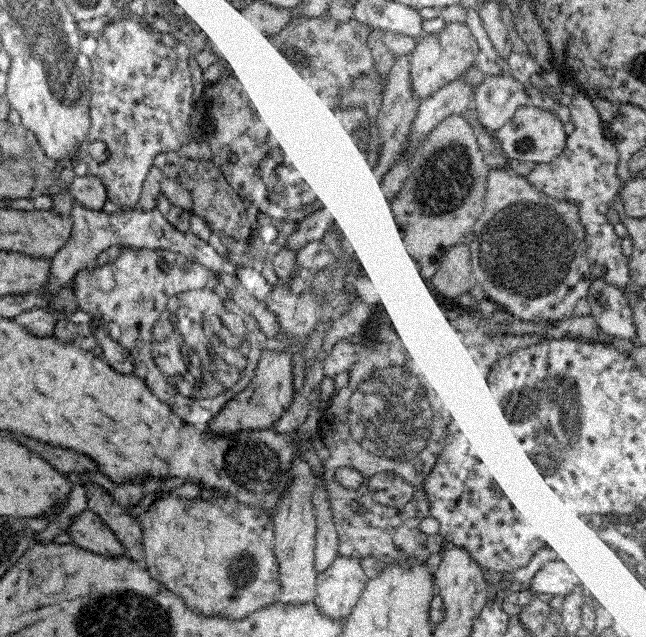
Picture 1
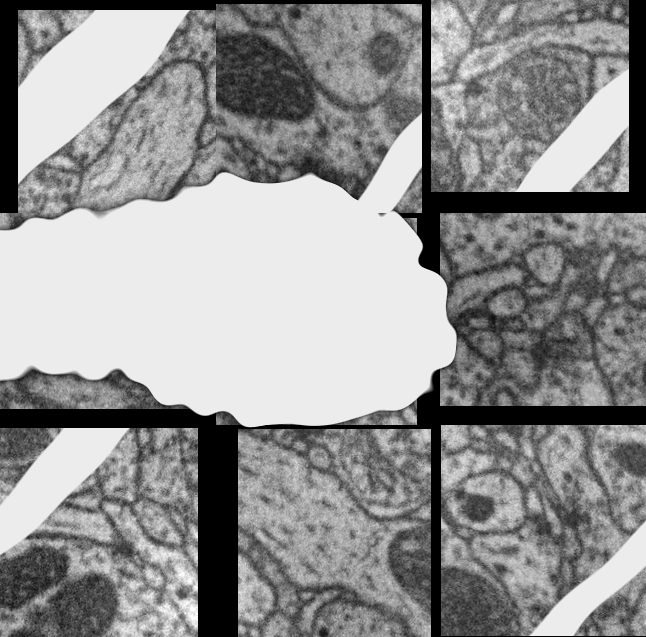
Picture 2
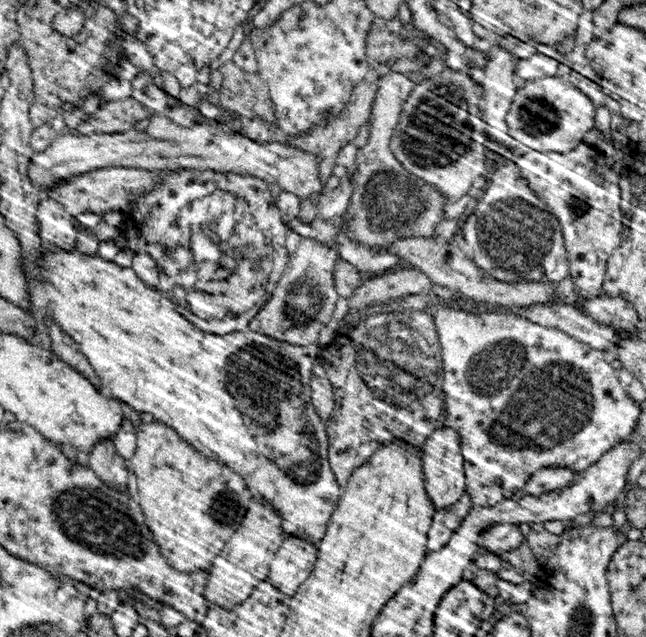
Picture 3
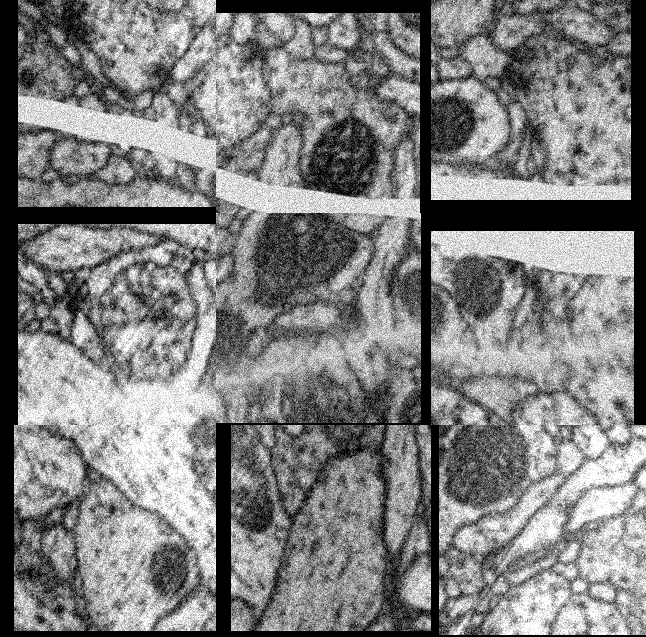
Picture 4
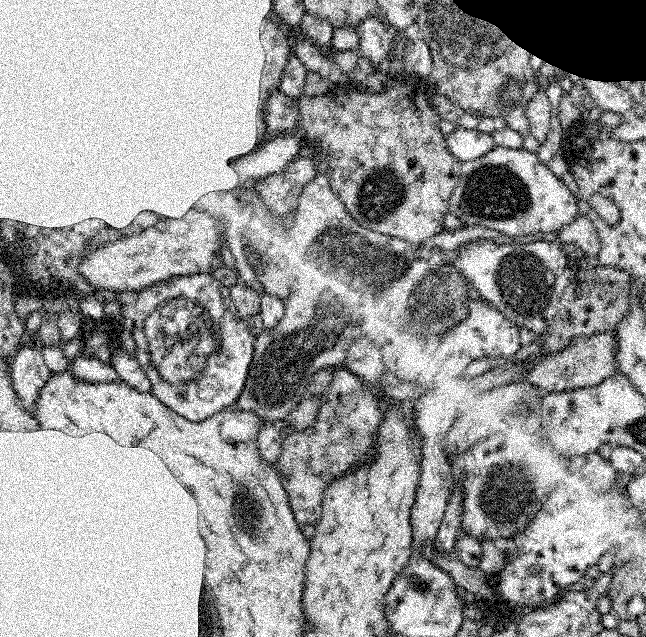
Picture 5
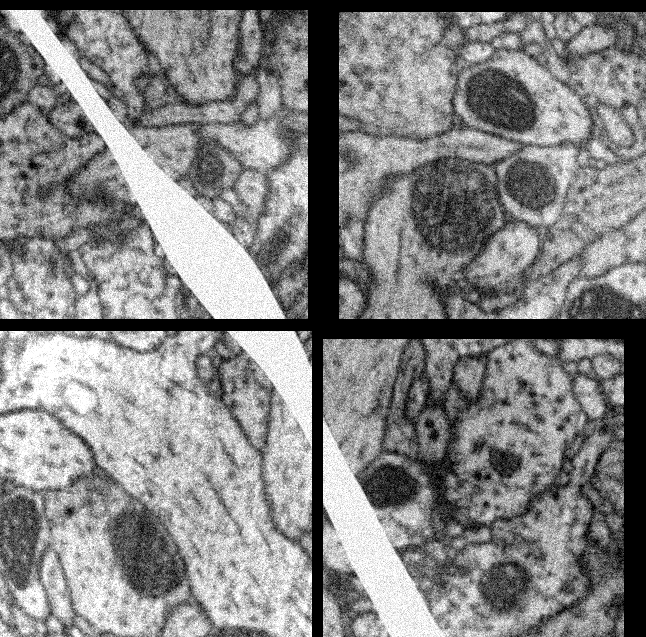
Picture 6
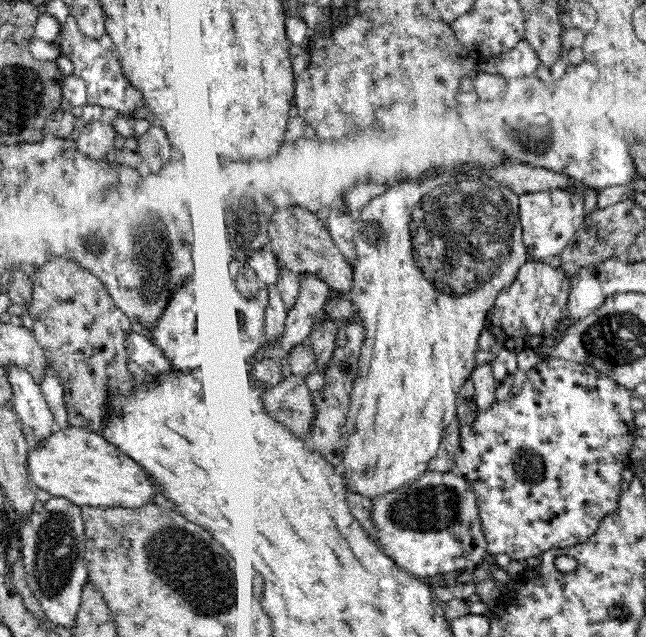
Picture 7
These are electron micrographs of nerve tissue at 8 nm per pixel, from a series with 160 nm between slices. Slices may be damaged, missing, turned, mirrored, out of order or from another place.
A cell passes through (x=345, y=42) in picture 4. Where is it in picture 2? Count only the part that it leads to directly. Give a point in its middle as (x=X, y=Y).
(x=459, y=614)

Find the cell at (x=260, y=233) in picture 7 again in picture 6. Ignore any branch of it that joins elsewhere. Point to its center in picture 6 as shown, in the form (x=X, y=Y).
(x=218, y=166)

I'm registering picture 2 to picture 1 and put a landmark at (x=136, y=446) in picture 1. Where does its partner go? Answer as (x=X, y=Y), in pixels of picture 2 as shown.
(x=318, y=538)

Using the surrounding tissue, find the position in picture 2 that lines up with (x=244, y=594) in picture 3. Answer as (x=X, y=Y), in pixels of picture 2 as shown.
(x=31, y=182)

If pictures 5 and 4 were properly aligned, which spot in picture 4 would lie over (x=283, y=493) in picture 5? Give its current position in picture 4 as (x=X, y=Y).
(x=269, y=451)

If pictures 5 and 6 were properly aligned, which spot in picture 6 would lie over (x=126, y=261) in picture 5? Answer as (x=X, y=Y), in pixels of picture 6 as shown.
(x=60, y=192)

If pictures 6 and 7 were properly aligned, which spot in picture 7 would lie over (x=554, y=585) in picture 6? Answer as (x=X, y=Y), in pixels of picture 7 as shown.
(x=610, y=608)

